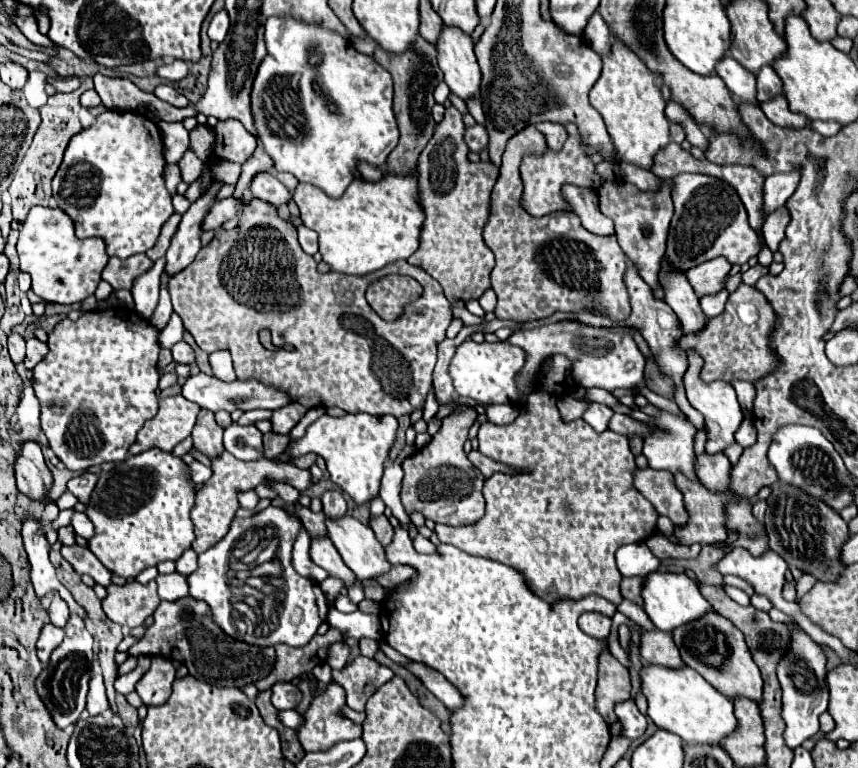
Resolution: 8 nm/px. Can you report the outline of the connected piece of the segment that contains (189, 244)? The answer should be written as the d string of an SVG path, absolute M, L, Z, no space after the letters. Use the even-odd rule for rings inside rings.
M213 181L211 189L205 195L201 195L189 207L189 211L183 215L183 219L181 219L181 223L177 227L177 233L171 239L171 247L165 253L167 263L165 263L163 271L169 277L173 277L173 273L179 273L187 265L191 265L195 255L199 253L199 249L201 249L201 241L199 241L199 237L201 237L201 221L207 215L207 209L215 203L215 193L219 191L219 187L221 187L221 183Z

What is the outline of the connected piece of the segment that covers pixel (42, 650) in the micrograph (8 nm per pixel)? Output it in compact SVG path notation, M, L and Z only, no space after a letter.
M47 623L43 629L41 629L41 635L39 635L39 641L37 641L37 657L43 665L47 665L49 661L49 655L51 651L59 645L59 641L63 641L63 629Z

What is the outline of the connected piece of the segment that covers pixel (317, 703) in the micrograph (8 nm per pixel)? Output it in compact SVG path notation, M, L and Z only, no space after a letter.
M319 695L305 711L303 725L297 729L297 737L305 751L325 751L337 741L361 737L361 727L345 717L339 717L335 713L335 701Z

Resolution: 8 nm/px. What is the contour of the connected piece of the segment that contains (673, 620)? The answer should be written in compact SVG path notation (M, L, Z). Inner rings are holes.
M653 571L645 575L645 583L641 589L641 599L643 599L643 609L653 621L653 625L661 631L673 631L679 625L685 625L689 621L699 619L707 611L713 611L713 607L703 599L699 593L697 581L689 579L687 575L679 573L669 573L669 571Z

